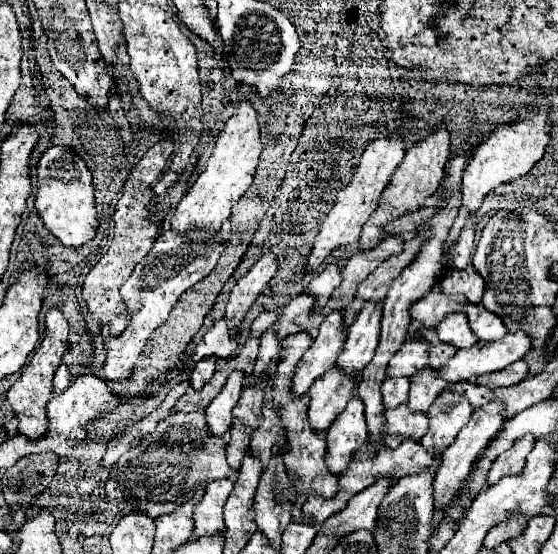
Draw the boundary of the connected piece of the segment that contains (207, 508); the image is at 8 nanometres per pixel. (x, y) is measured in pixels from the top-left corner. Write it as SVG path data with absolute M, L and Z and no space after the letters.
M222 478L208 482L204 498L196 504L194 510L194 536L214 536L218 532L224 532L224 520L222 520L222 508L226 504L228 494L232 492L232 480Z

